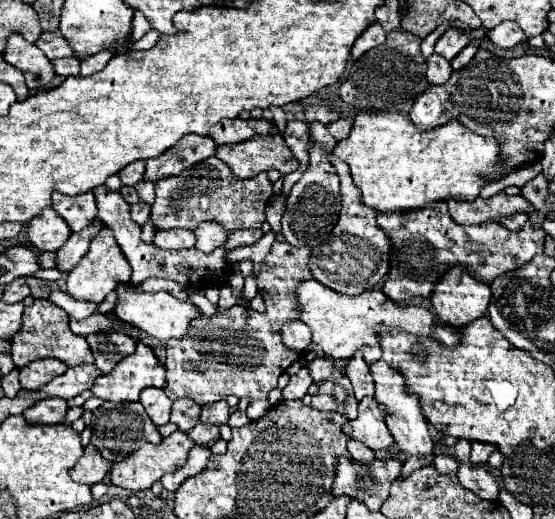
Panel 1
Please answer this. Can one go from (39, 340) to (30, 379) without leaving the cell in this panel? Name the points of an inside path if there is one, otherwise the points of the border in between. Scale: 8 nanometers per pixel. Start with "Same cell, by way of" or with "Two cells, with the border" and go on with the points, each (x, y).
Two cells, with the border (19, 368), (25, 367), (25, 365), (37, 359), (47, 357), (56, 357), (59, 361), (63, 361), (68, 368)

